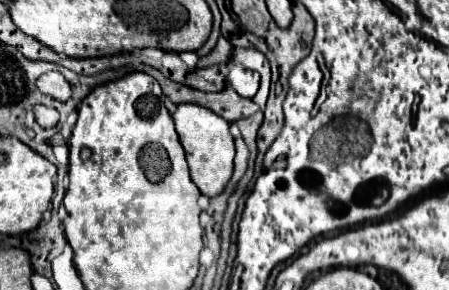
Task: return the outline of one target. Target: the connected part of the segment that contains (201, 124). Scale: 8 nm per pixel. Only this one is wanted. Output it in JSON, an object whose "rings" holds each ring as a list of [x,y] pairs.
{"rings":[[[178,105],[176,113],[172,115],[176,123],[176,133],[180,137],[180,143],[186,151],[190,177],[196,183],[196,187],[206,197],[216,197],[224,191],[228,185],[232,171],[234,171],[234,137],[230,135],[228,121],[222,121],[216,113],[210,113],[208,109],[202,109],[200,105]]]}

